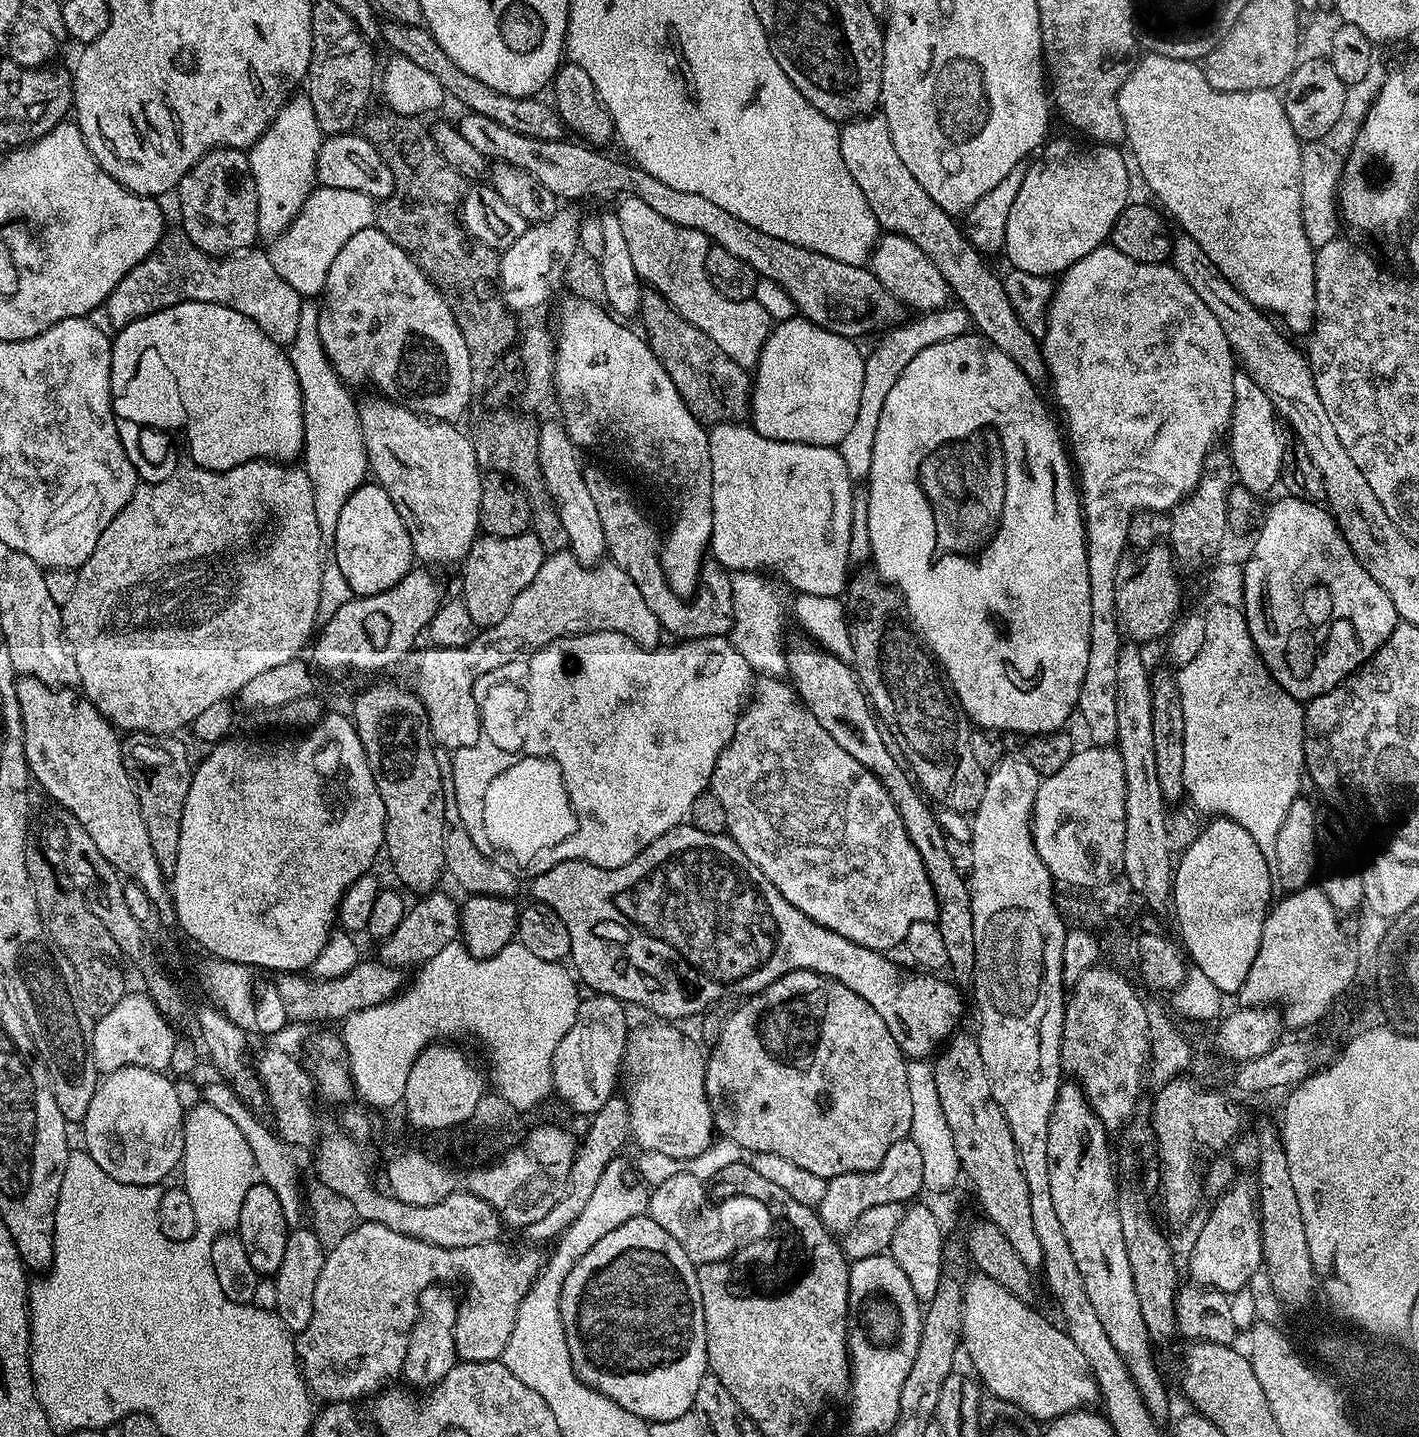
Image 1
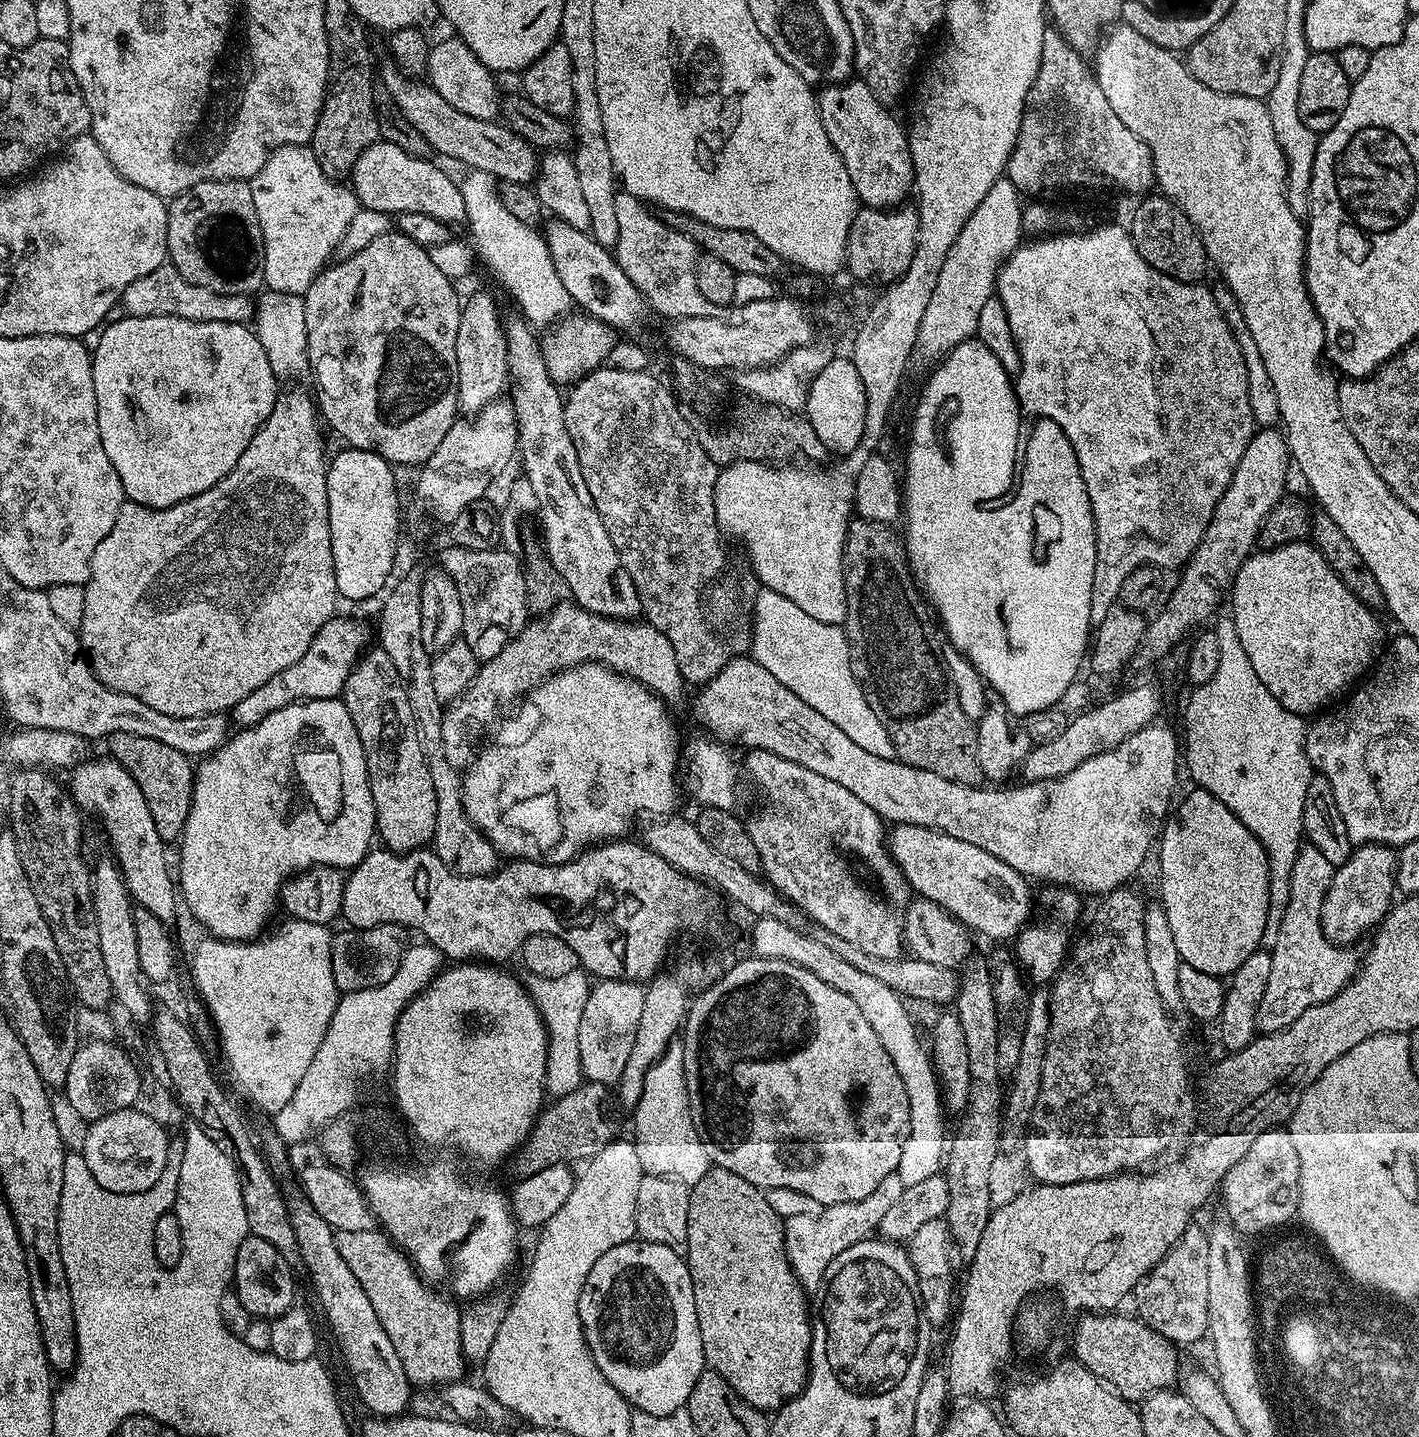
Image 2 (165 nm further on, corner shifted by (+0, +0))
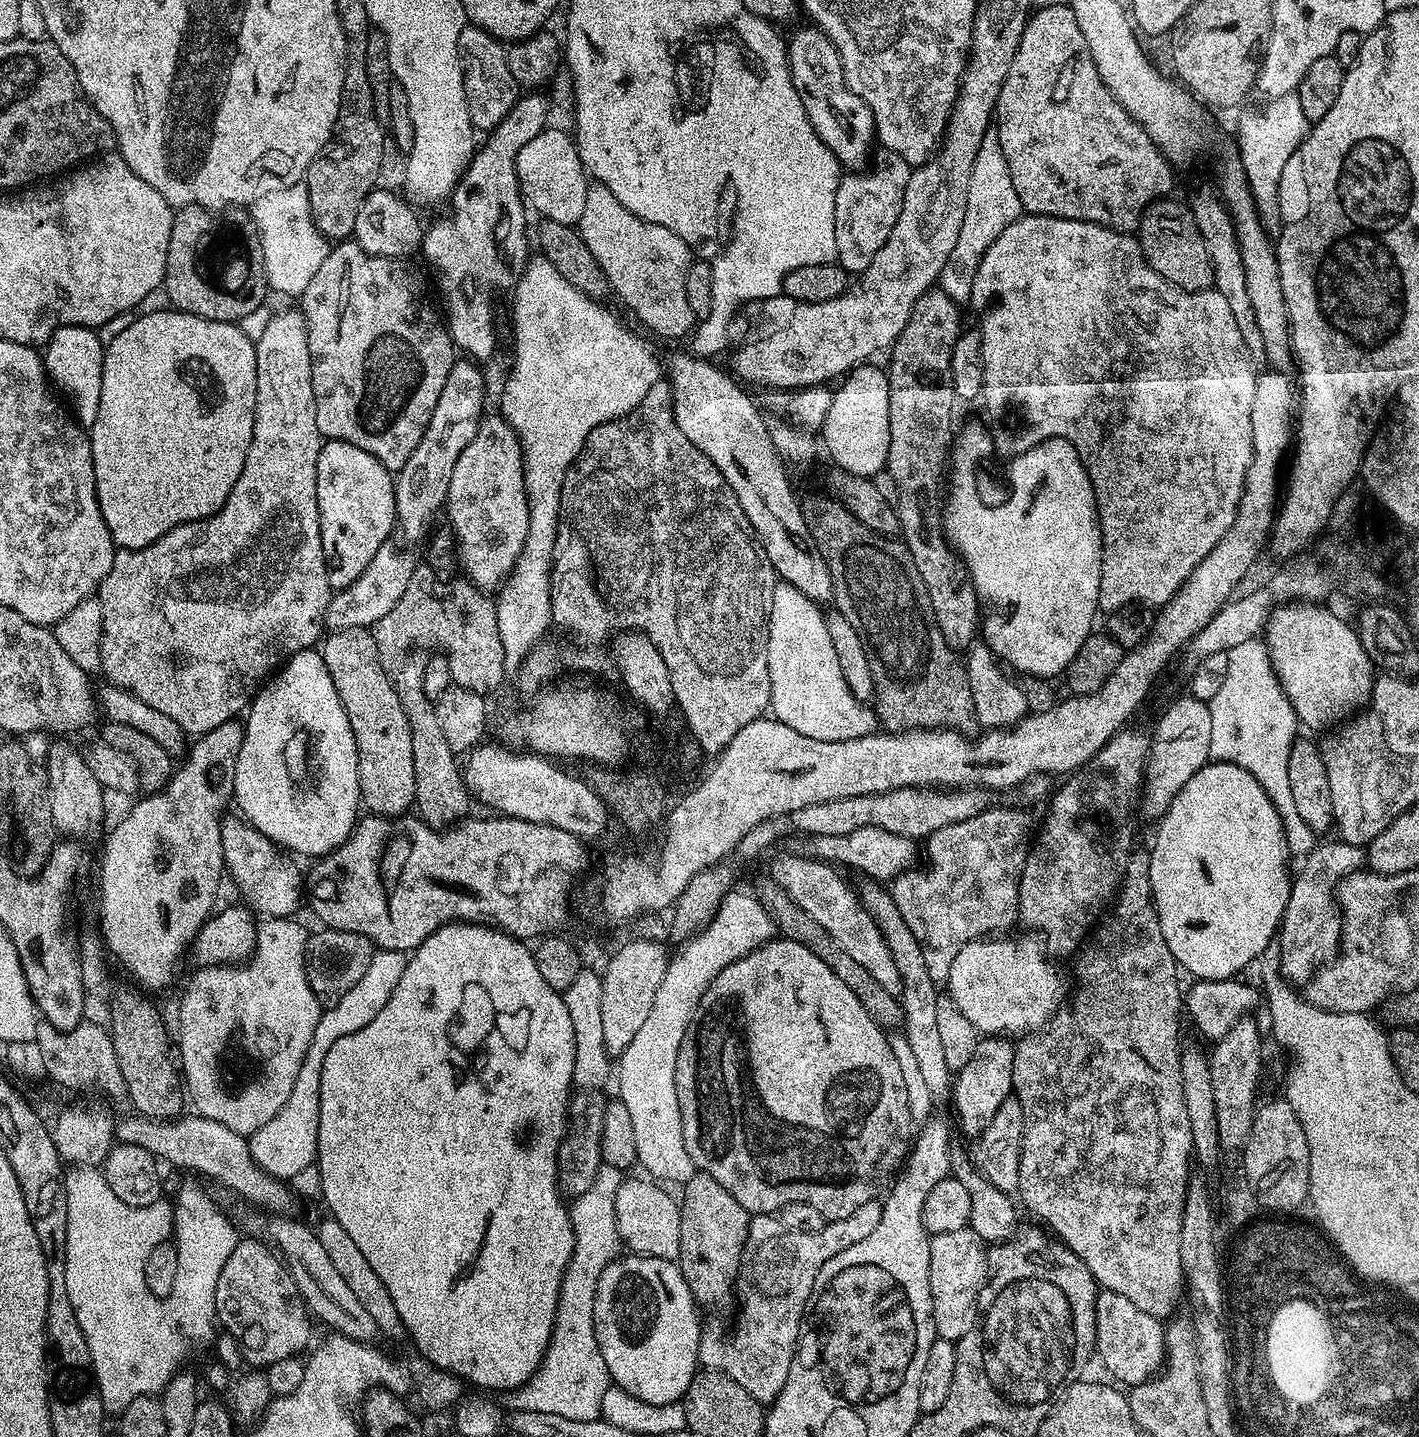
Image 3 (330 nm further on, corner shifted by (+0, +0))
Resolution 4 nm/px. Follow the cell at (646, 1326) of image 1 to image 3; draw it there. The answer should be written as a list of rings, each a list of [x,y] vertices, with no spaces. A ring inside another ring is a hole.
[[[624,1254],[614,1261],[598,1278],[598,1294],[594,1298],[594,1330],[598,1338],[598,1346],[602,1350],[602,1358],[606,1358],[606,1370],[608,1371],[611,1383],[615,1387],[626,1390],[634,1398],[642,1402],[651,1404],[674,1404],[683,1401],[688,1393],[690,1382],[698,1374],[698,1365],[700,1363],[700,1334],[702,1331],[702,1320],[696,1317],[698,1305],[692,1298],[692,1291],[686,1282],[686,1278],[680,1273],[679,1267],[671,1260],[654,1258],[653,1256],[637,1256],[635,1254]]]

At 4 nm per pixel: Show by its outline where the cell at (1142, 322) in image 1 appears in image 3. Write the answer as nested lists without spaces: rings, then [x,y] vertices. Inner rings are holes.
[[[1024,214],[1010,226],[1006,226],[1006,230],[1002,230],[1002,234],[998,234],[998,238],[994,238],[994,242],[986,250],[986,254],[982,254],[982,260],[978,262],[978,268],[972,282],[972,299],[970,304],[971,307],[984,308],[984,317],[981,318],[980,325],[978,325],[980,349],[982,350],[982,401],[984,400],[984,408],[992,416],[1002,415],[1004,408],[1017,408],[1024,415],[1025,422],[1028,423],[1028,428],[1022,429],[1021,432],[1011,432],[1008,428],[1000,428],[997,432],[994,432],[995,455],[997,457],[1000,455],[1004,456],[1003,458],[1011,458],[1017,456],[1020,452],[1025,452],[1027,448],[1032,448],[1037,442],[1049,440],[1055,436],[1062,438],[1066,442],[1070,442],[1070,446],[1074,446],[1074,450],[1078,450],[1078,458],[1082,458],[1082,466],[1086,466],[1086,470],[1088,471],[1088,477],[1092,483],[1094,498],[1096,499],[1096,514],[1100,522],[1100,529],[1104,535],[1102,574],[1100,575],[1100,589],[1098,590],[1100,608],[1115,610],[1132,605],[1152,606],[1148,604],[1156,604],[1155,606],[1163,606],[1169,604],[1174,598],[1174,594],[1178,594],[1182,582],[1186,582],[1186,578],[1190,578],[1190,574],[1194,574],[1194,566],[1198,566],[1198,562],[1202,562],[1202,558],[1206,558],[1206,554],[1210,554],[1210,550],[1214,550],[1214,546],[1218,546],[1218,542],[1222,542],[1222,534],[1226,534],[1226,530],[1230,530],[1230,526],[1234,526],[1234,518],[1238,514],[1238,506],[1244,493],[1246,470],[1250,470],[1250,458],[1252,457],[1250,410],[1254,403],[1254,386],[1256,385],[1258,372],[1254,367],[1248,347],[1242,340],[1242,333],[1238,330],[1234,314],[1230,312],[1229,303],[1226,302],[1226,298],[1222,298],[1222,294],[1215,290],[1187,292],[1170,282],[1166,282],[1166,278],[1162,278],[1162,274],[1155,272],[1146,262],[1144,252],[1140,249],[1139,239],[1135,235],[1126,232],[1116,232],[1113,228],[1104,228],[1100,224],[1091,224],[1085,220],[1067,220],[1066,218],[1058,218],[1057,216]]]

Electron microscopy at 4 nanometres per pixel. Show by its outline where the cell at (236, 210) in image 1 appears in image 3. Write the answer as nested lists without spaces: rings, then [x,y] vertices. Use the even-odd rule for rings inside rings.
[[[196,204],[189,208],[180,208],[173,215],[162,285],[163,291],[168,291],[168,296],[172,299],[173,309],[230,324],[246,318],[250,310],[258,310],[265,303],[264,295],[269,295],[270,289],[264,269],[260,235],[251,215],[236,215],[240,214],[217,214],[207,208],[199,208]]]

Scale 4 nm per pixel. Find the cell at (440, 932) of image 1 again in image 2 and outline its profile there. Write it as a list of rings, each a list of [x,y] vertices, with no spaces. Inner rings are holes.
[[[376,924],[372,928],[347,931],[337,931],[333,935],[330,954],[334,982],[340,993],[370,990],[370,986],[382,986],[382,982],[390,982],[406,947],[405,929],[398,924]]]

